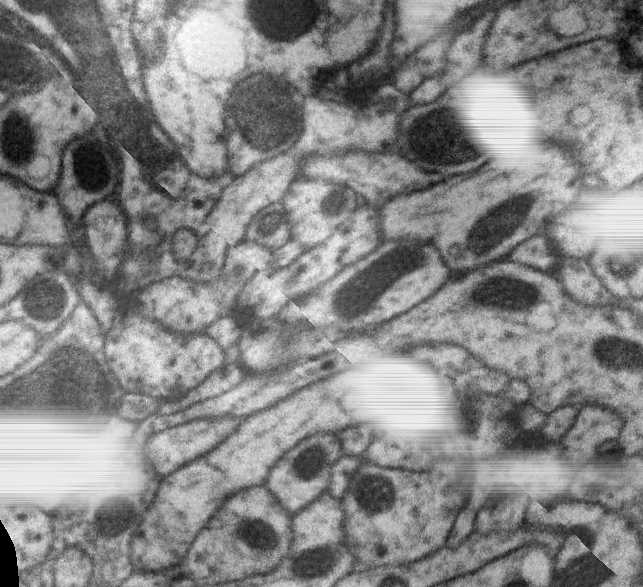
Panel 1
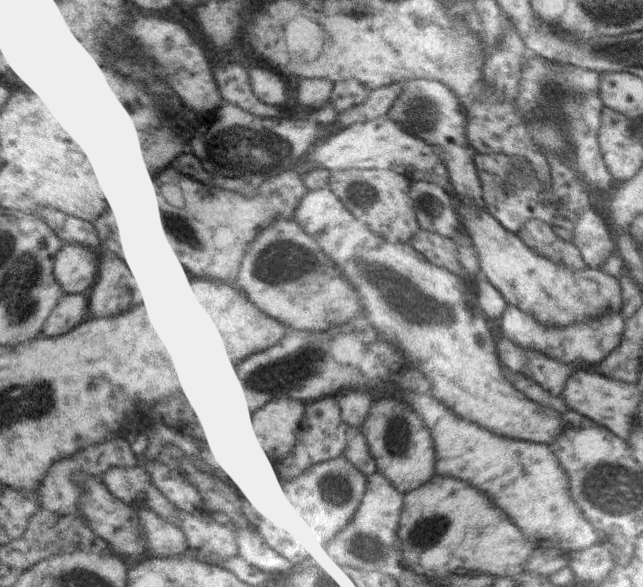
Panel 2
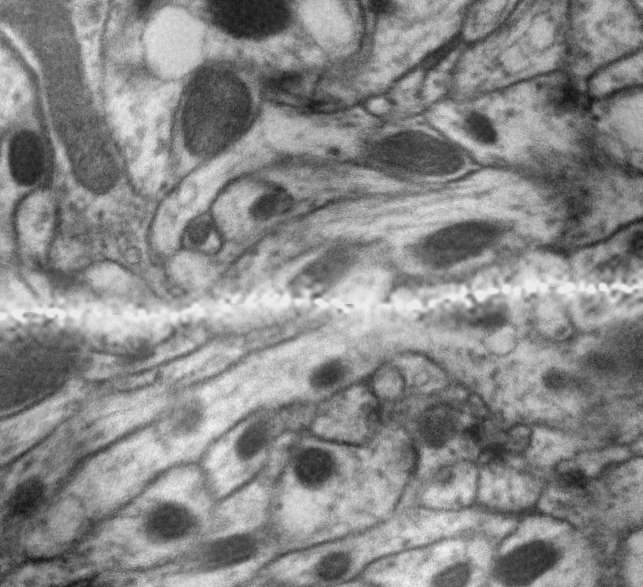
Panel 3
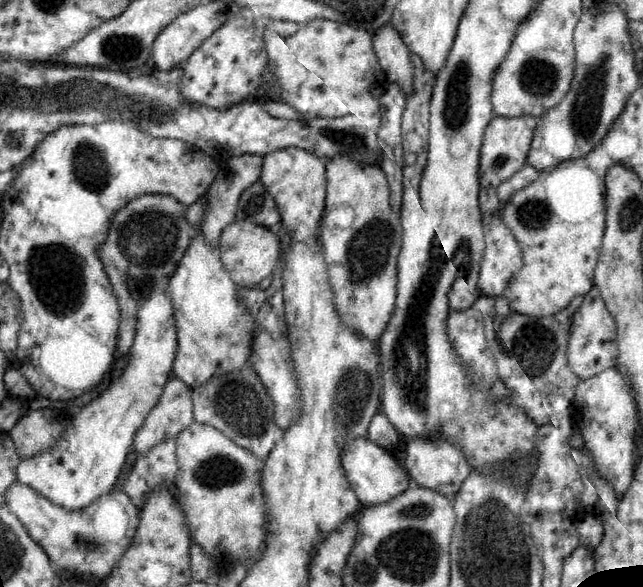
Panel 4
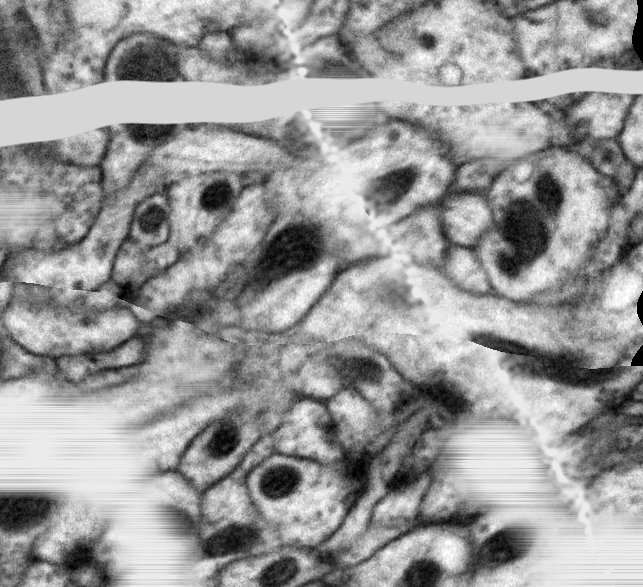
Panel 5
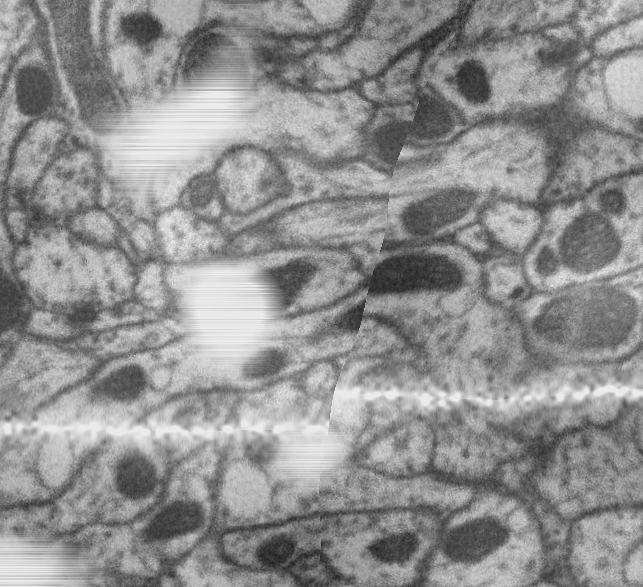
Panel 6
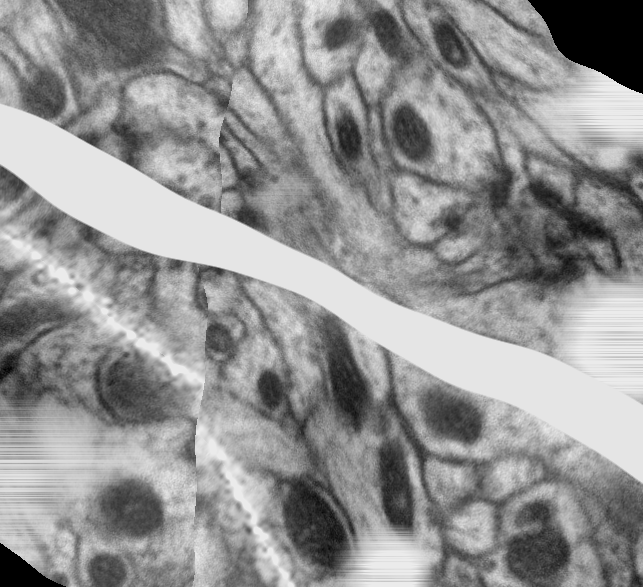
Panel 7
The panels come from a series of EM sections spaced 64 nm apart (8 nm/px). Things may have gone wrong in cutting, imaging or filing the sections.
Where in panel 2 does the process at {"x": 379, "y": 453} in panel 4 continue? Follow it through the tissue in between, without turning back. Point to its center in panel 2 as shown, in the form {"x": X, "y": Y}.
{"x": 74, "y": 267}

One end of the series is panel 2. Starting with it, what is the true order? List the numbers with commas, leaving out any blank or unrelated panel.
2, 5, 7, 1, 3, 6, 4

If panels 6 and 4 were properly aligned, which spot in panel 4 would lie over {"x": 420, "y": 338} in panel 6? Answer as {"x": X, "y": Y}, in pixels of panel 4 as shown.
{"x": 479, "y": 382}

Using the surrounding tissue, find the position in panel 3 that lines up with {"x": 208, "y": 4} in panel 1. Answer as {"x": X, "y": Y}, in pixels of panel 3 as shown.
{"x": 175, "y": 2}

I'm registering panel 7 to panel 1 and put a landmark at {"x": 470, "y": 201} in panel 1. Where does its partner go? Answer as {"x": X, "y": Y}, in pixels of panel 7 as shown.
{"x": 361, "y": 487}

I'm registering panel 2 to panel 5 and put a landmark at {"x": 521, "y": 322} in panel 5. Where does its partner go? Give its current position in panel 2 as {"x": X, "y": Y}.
{"x": 7, "y": 365}

